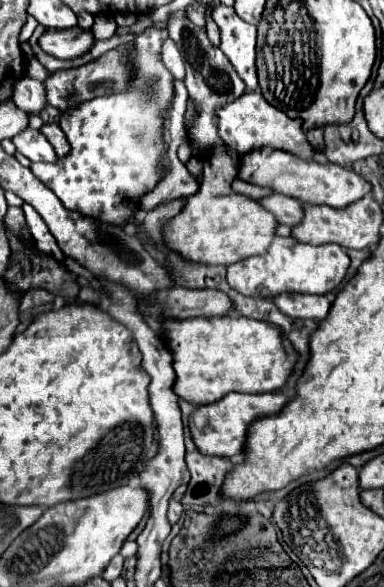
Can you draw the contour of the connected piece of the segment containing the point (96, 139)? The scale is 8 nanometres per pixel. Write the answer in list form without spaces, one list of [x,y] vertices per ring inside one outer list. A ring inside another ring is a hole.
[[[149,28],[135,36],[127,62],[131,66],[131,78],[123,94],[99,96],[61,112],[59,126],[69,138],[69,154],[51,164],[31,164],[31,172],[55,192],[67,210],[123,228],[131,220],[137,220],[141,198],[169,172],[163,146],[175,78],[161,60],[161,46],[165,40],[167,28]],[[161,164],[165,166],[163,170],[159,170]]]

